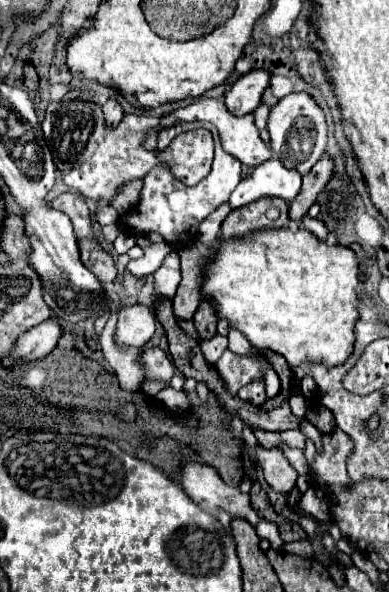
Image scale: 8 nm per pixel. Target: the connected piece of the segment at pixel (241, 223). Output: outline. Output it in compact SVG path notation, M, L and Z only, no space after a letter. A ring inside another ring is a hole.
M262 198L262 200L256 200L248 206L242 206L234 212L230 212L228 218L222 224L222 238L228 240L228 238L234 238L234 236L244 236L252 230L262 230L262 228L286 228L288 222L290 222L288 204L284 200ZM270 206L280 208L280 218L276 222L272 222L264 216L264 212Z

